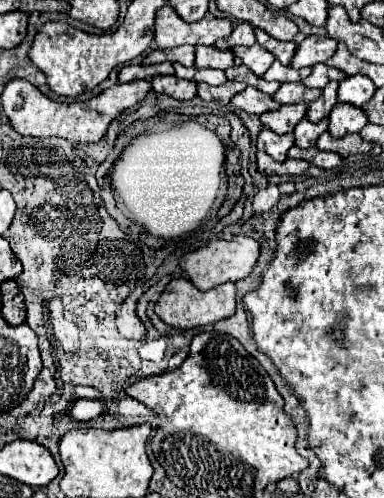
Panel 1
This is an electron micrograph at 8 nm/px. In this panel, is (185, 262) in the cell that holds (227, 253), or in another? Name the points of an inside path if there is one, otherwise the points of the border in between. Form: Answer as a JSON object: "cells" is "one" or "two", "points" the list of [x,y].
{"cells":"one","points":[[206,263]]}

